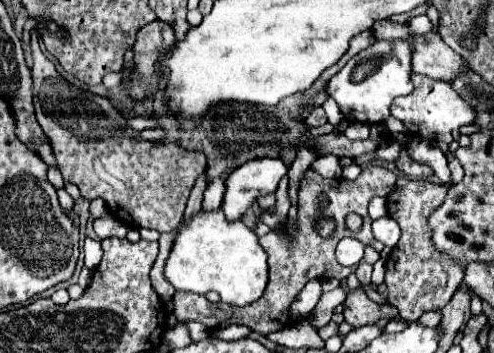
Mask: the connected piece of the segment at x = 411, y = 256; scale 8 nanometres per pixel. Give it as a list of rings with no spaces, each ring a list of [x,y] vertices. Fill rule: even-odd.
[[[399,177],[397,189],[387,197],[389,217],[393,217],[403,231],[399,243],[393,247],[385,263],[387,301],[399,311],[401,319],[407,323],[417,321],[429,309],[443,309],[463,281],[463,267],[457,261],[453,261],[449,255],[437,251],[431,241],[429,215],[437,207],[441,207],[441,203],[445,201],[447,189],[449,185],[435,185],[423,179],[409,181],[405,177]]]

